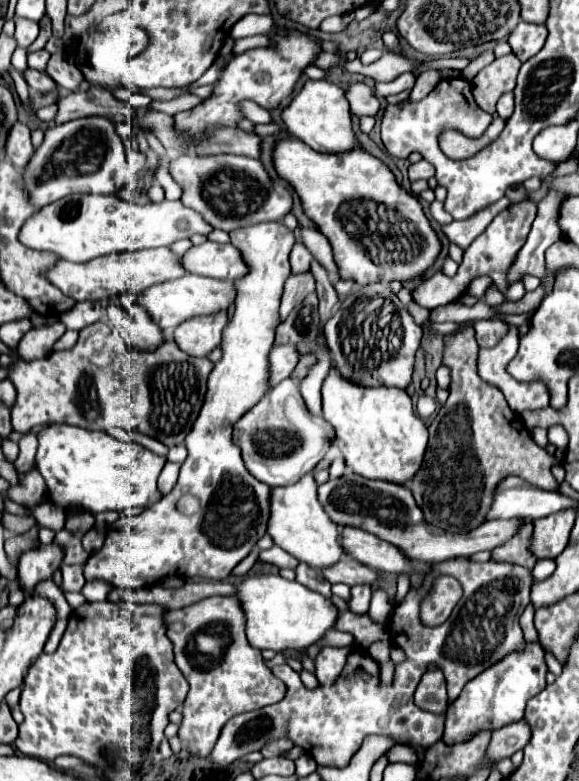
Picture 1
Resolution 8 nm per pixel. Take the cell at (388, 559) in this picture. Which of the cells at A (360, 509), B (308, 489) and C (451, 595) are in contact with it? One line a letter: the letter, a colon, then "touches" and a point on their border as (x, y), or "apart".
A: touches (380, 539)
B: touches (340, 543)
C: apart

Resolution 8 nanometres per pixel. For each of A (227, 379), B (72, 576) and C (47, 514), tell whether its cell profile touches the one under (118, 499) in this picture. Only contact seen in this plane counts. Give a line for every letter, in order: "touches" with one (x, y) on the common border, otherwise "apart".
A: touches (155, 502)
B: apart
C: touches (56, 503)

